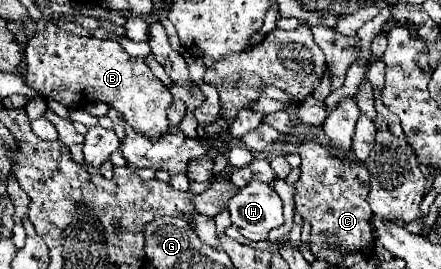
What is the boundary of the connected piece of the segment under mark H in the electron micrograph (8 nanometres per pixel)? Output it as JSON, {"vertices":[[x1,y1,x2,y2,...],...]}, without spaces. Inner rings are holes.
{"vertices":[[251,182,239,188,227,202,227,208,231,222,252,241,266,240,273,228,283,224,281,198,263,182]]}

